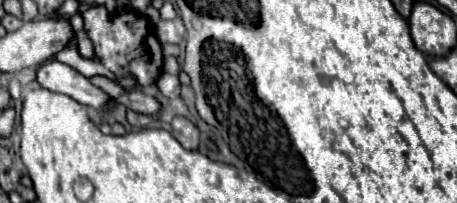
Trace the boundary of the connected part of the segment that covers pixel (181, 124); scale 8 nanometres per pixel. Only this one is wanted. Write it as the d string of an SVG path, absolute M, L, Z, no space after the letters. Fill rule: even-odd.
M174 118L172 120L172 136L186 148L186 150L198 150L200 138L198 128L188 118Z

